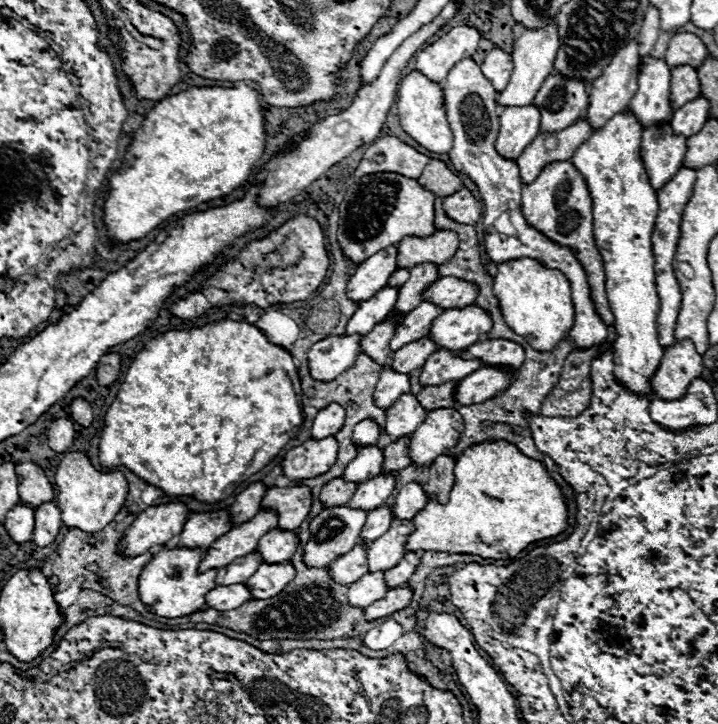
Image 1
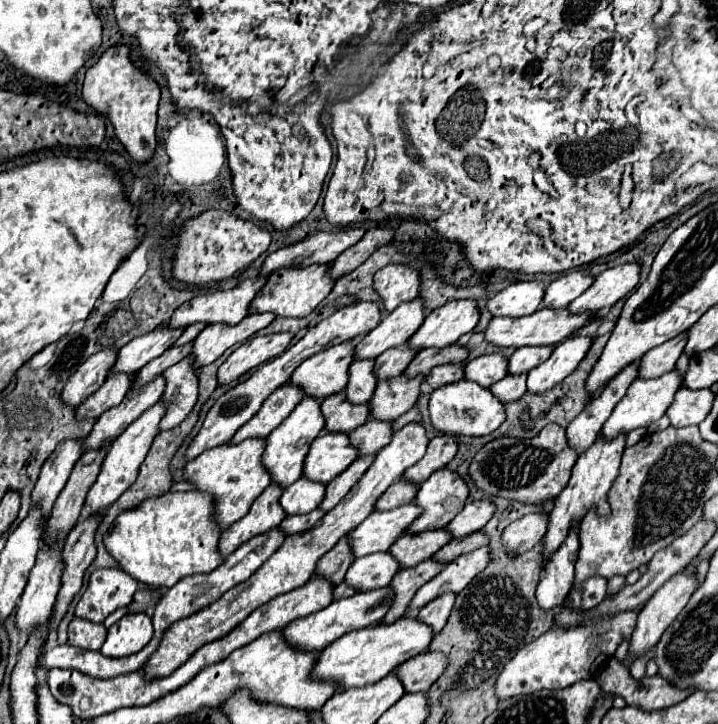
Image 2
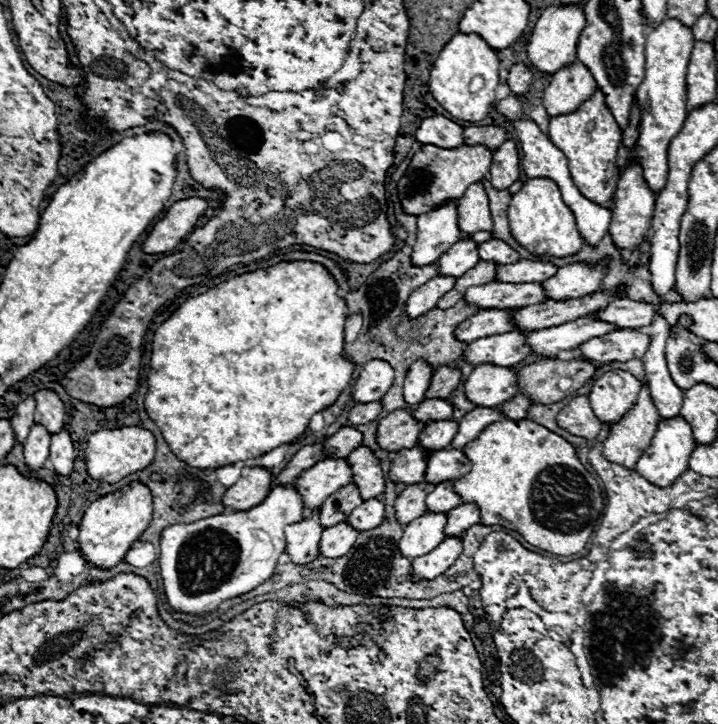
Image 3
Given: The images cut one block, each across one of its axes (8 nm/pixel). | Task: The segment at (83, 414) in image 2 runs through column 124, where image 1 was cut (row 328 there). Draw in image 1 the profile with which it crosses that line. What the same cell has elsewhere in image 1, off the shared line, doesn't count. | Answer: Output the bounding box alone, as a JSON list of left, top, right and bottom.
[360,316,402,364]

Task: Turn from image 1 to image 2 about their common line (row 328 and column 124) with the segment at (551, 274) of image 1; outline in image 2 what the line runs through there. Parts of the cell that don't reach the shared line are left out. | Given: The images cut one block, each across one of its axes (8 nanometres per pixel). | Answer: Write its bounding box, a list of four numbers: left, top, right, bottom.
[104,490,224,590]

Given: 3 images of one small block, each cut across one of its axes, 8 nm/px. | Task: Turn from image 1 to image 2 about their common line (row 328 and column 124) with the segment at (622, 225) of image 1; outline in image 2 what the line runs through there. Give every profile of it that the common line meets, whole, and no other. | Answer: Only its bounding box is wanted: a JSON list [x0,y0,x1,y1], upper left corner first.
[102,612,152,658]

